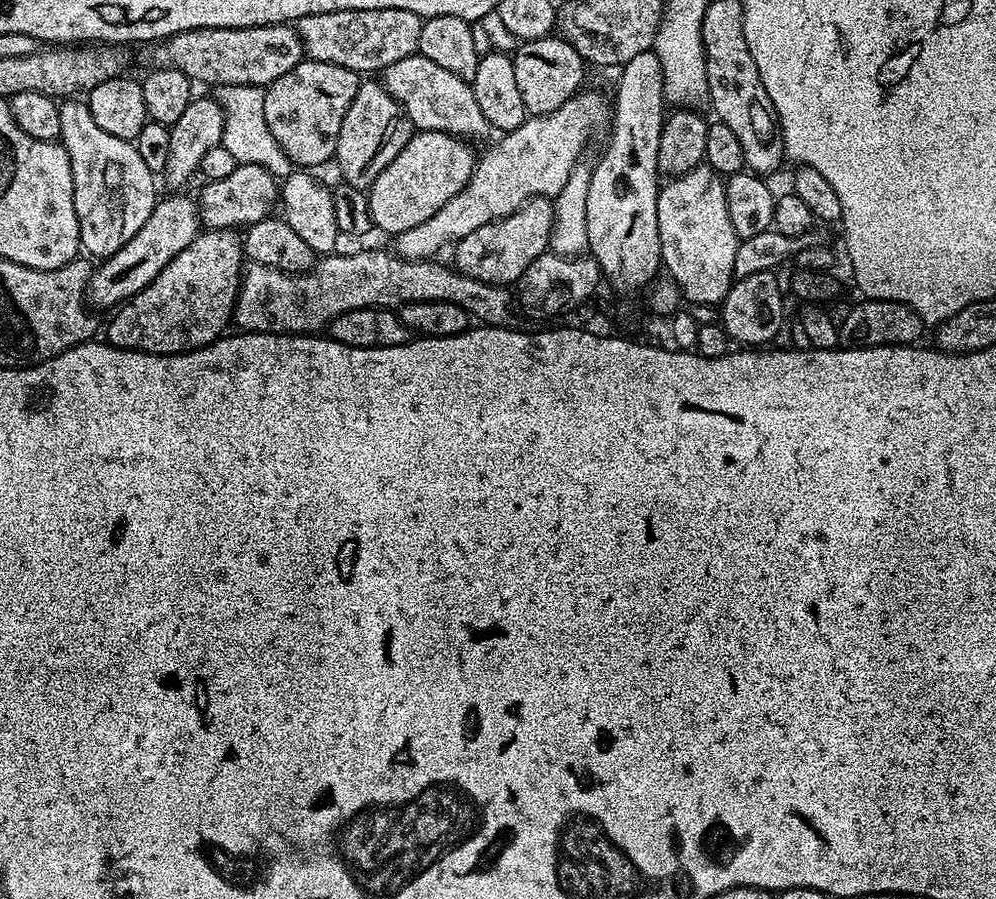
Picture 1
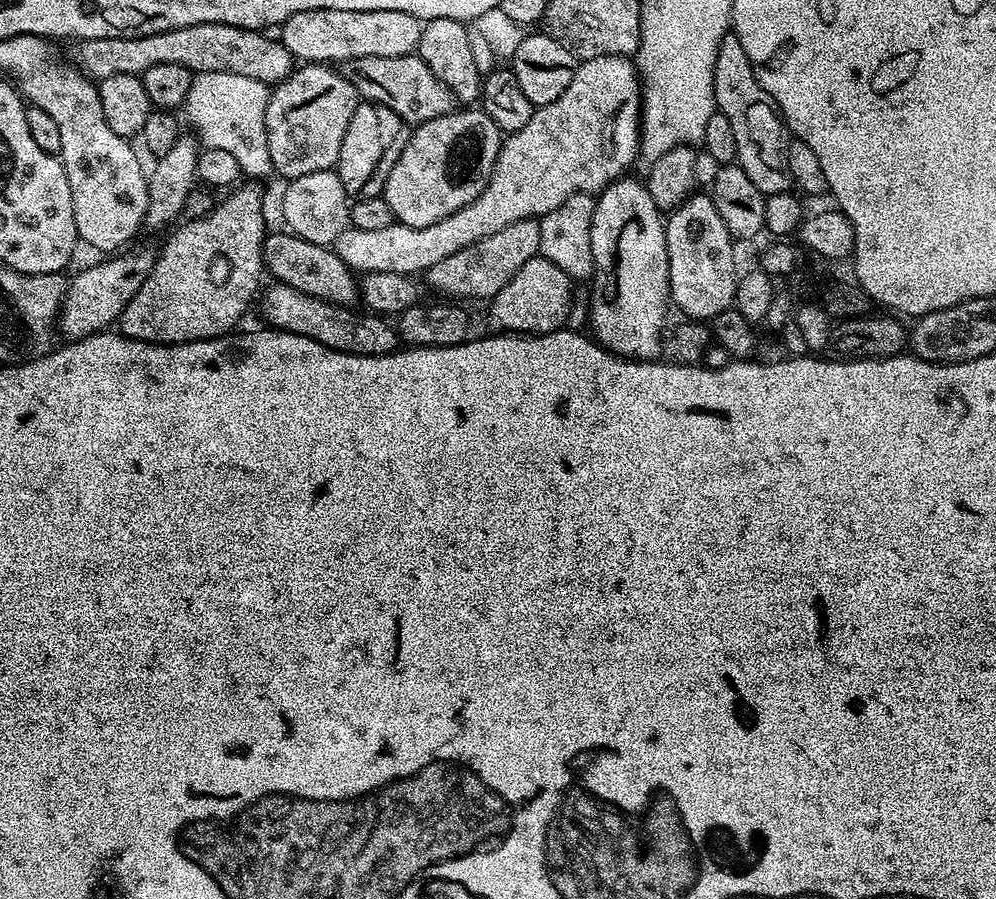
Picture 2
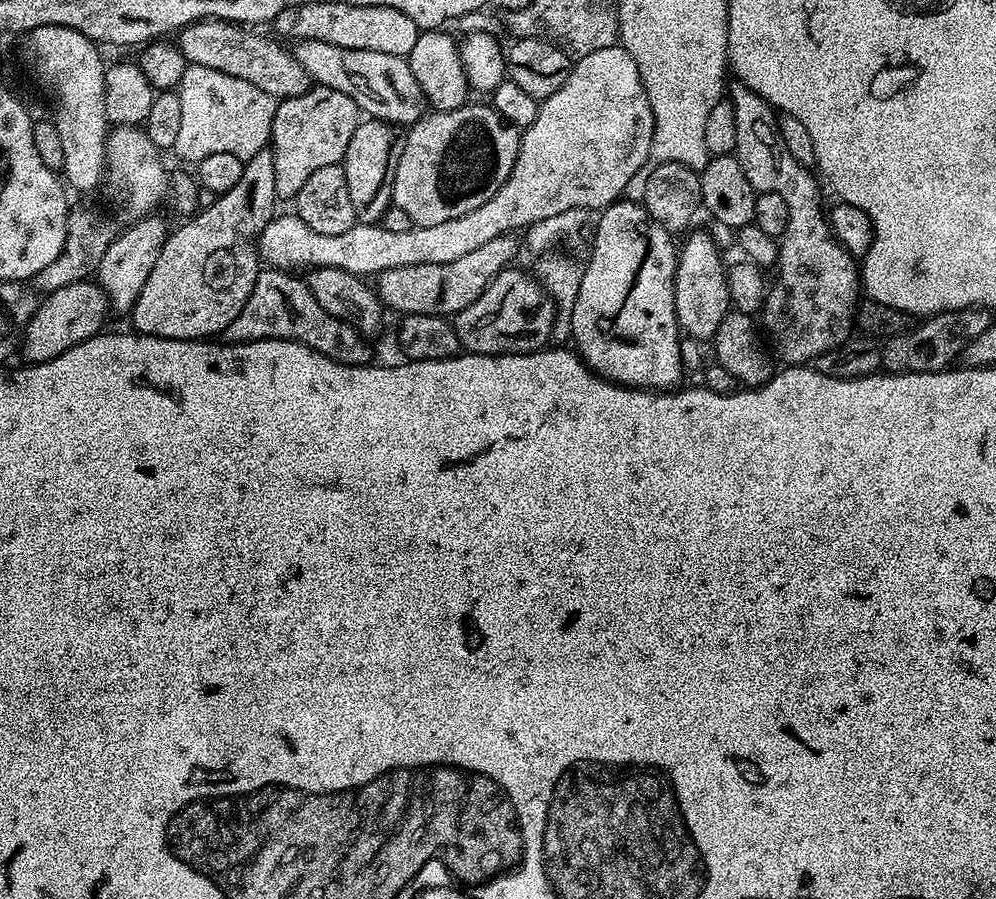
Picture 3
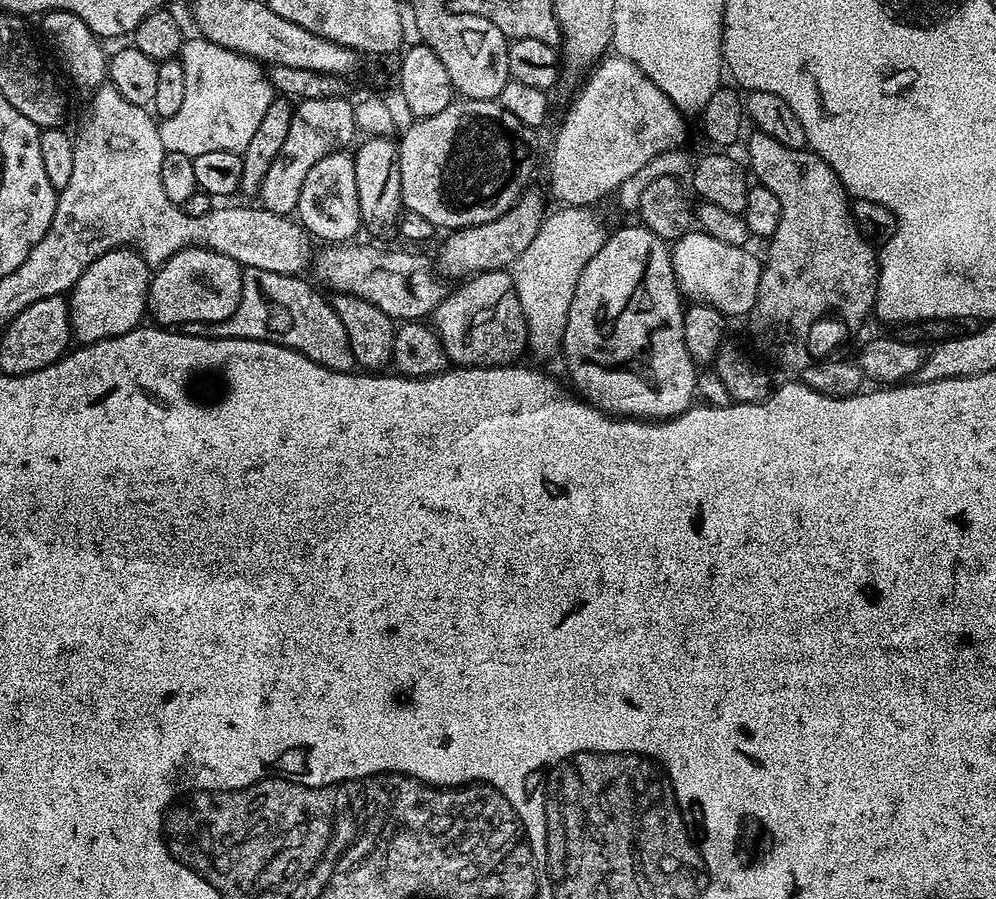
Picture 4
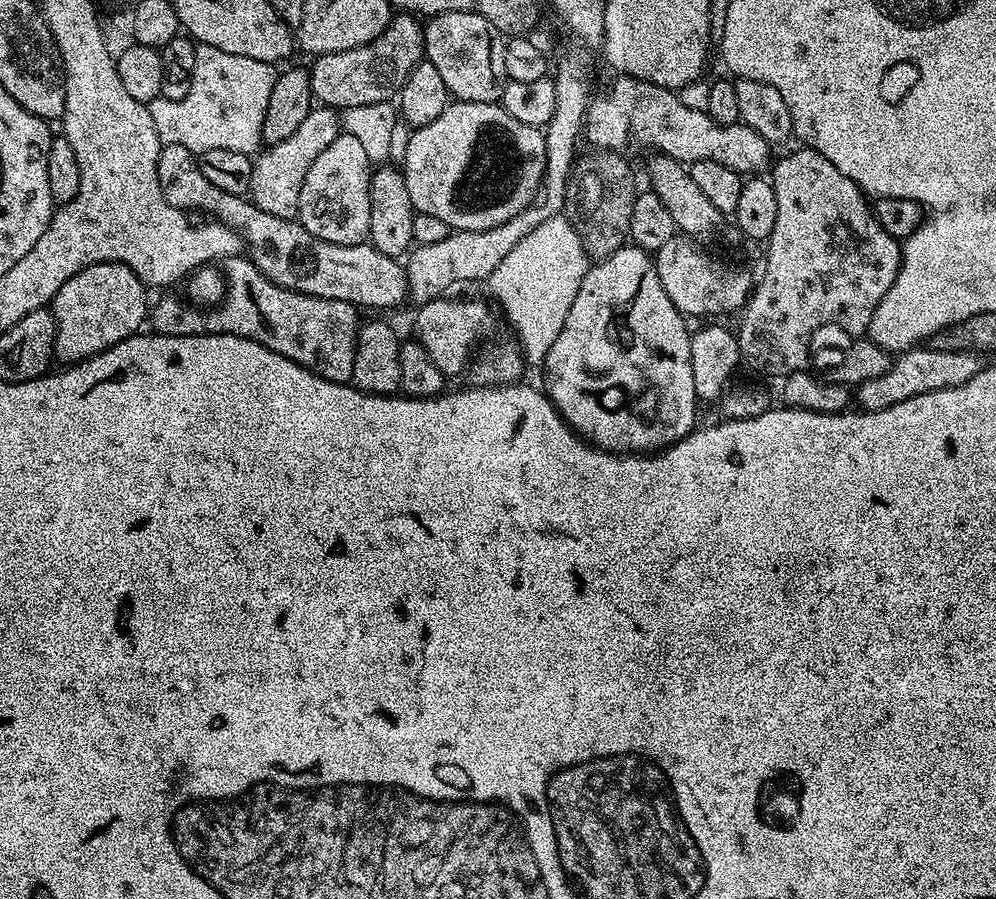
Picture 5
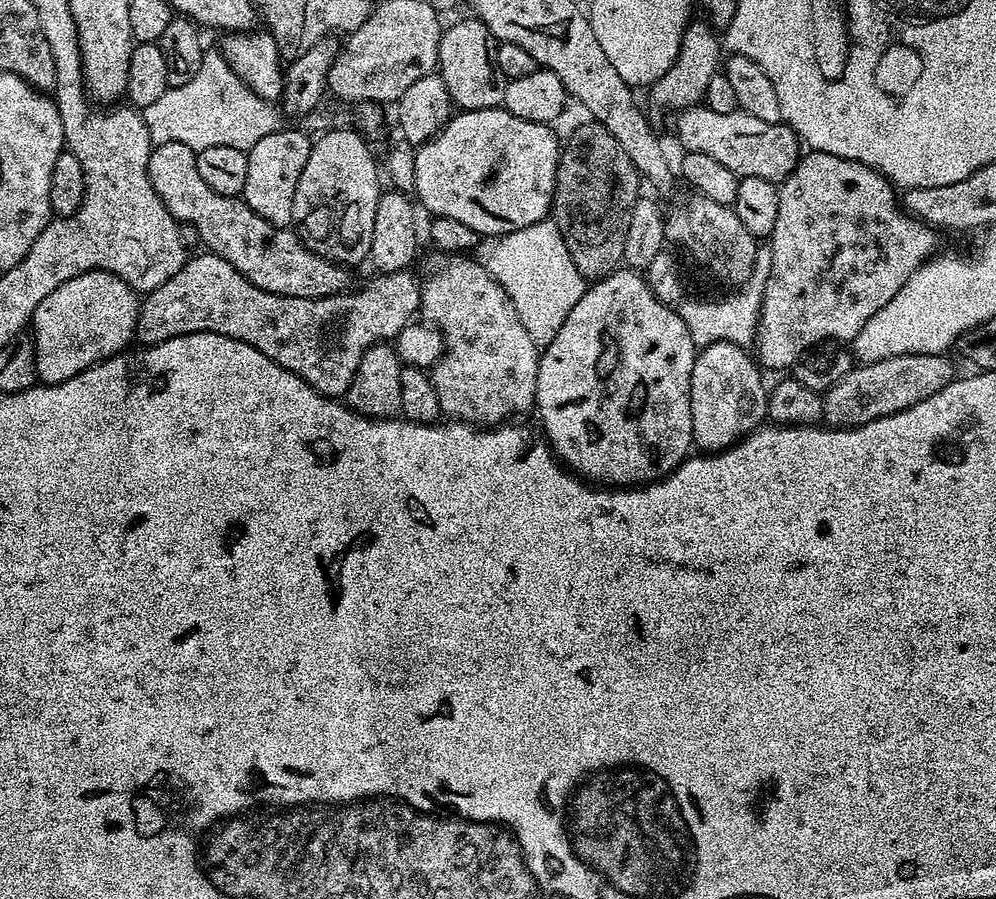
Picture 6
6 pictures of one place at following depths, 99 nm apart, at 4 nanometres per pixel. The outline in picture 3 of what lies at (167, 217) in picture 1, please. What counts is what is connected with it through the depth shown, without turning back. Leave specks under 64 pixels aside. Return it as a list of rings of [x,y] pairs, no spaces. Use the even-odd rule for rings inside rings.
[[[91,279],[70,282],[70,286],[62,286],[47,293],[37,303],[35,314],[24,328],[19,355],[24,355],[28,364],[41,364],[58,358],[58,354],[86,342],[91,336],[101,335],[107,316],[110,316],[108,296],[100,289],[99,284]]]

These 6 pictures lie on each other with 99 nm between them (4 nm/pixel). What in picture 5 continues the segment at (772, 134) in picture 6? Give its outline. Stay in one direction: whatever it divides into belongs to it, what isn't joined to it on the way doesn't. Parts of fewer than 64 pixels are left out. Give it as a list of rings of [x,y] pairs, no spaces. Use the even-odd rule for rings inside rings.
[[[633,76],[615,77],[608,92],[593,99],[588,106],[586,140],[597,149],[611,149],[623,153],[628,143],[652,148],[653,153],[669,156],[685,166],[694,162],[713,160],[730,166],[741,174],[764,174],[773,163],[773,149],[758,134],[745,124],[715,124],[703,107],[691,108],[679,100],[677,93]]]

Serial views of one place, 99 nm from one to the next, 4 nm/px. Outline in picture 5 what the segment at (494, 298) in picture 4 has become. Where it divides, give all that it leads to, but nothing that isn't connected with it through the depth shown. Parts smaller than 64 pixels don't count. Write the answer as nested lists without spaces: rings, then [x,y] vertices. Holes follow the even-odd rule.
[[[448,299],[431,300],[415,309],[414,339],[422,346],[426,346],[426,354],[430,354],[430,358],[434,358],[434,366],[438,366],[438,370],[442,370],[444,377],[452,378],[452,376],[458,375],[464,367],[465,371],[473,363],[474,353],[477,351],[476,343],[486,339],[495,330],[497,313],[487,299],[485,299],[486,301]]]

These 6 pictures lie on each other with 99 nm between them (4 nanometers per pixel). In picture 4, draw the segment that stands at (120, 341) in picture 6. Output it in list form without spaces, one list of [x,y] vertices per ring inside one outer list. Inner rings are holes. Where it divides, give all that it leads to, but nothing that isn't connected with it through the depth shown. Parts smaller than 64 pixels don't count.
[[[115,248],[90,266],[78,278],[67,297],[73,337],[81,345],[121,336],[141,327],[148,308],[148,286],[152,282],[150,265],[133,248]]]

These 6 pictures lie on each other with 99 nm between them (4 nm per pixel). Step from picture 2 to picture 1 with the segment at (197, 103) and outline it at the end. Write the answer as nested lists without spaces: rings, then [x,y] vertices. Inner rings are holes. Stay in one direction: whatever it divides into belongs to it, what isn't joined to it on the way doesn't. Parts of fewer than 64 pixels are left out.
[[[253,84],[242,86],[220,86],[215,89],[214,98],[224,111],[224,133],[220,139],[222,147],[234,154],[237,164],[257,164],[277,178],[286,178],[294,171],[292,159],[278,146],[270,126],[266,126],[264,113],[265,89]]]

